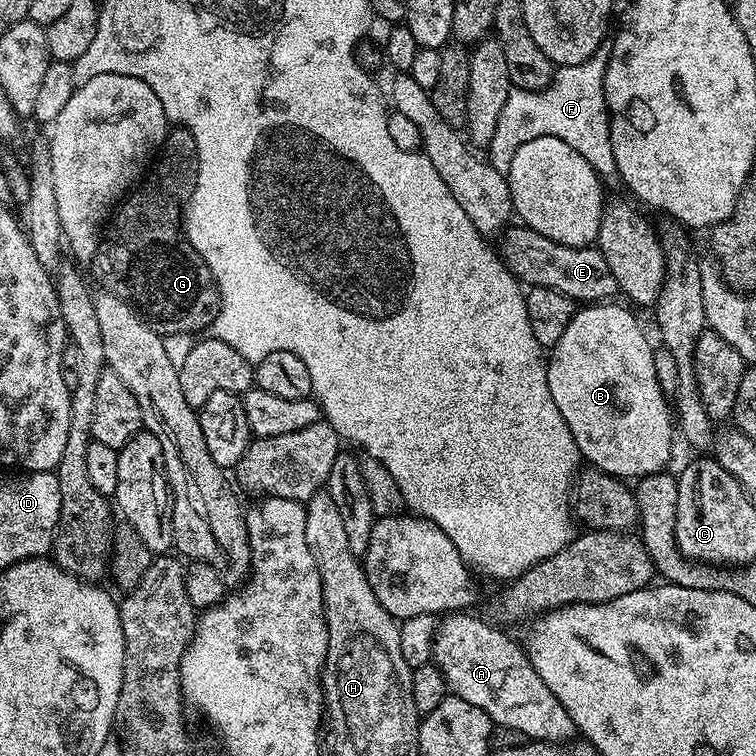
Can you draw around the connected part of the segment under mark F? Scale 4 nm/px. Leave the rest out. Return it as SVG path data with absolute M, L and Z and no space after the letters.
M602 46L594 55L586 58L586 62L557 67L547 88L537 92L513 88L506 98L506 103L502 105L502 115L499 116L498 126L494 129L494 138L486 149L486 159L494 166L494 170L506 174L518 146L531 142L534 138L549 136L562 138L566 146L574 146L574 150L578 150L578 154L582 154L582 158L586 158L586 162L594 166L601 181L608 184L619 181L604 93L606 66L611 53L611 47Z

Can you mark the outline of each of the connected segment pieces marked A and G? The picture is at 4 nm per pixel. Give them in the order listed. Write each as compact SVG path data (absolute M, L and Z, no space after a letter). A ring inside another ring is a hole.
M461 610L445 615L432 641L432 660L442 670L451 695L486 710L493 725L513 728L532 742L562 744L577 735L570 714L550 694L550 686L538 678L538 670L528 660L527 651L507 636L505 629L479 620ZM492 627L492 628L491 628Z
M168 119L167 126L165 137L156 140L156 145L148 148L144 160L140 160L136 176L124 184L124 192L120 192L120 196L108 204L108 212L100 216L104 230L100 233L90 271L100 280L101 289L132 305L160 335L198 336L208 333L211 339L217 339L216 324L219 324L224 308L228 307L224 301L224 288L215 268L200 252L189 231L189 213L193 212L203 167L199 140L196 140L191 125L183 120Z

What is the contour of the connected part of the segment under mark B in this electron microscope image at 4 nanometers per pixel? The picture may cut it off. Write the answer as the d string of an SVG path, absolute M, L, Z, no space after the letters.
M592 302L587 306L581 307L570 318L566 330L562 330L562 338L551 349L550 359L548 360L548 385L550 386L550 398L554 398L554 406L558 406L558 414L566 418L566 426L570 426L570 434L574 434L574 442L578 446L581 457L591 467L596 468L599 472L605 472L611 476L621 478L639 478L649 476L655 472L663 472L669 466L672 460L672 432L674 436L674 412L670 407L669 397L659 385L658 377L655 374L655 356L654 345L648 341L648 336L644 333L642 325L636 321L636 316L631 312L631 307L623 308L617 302Z

